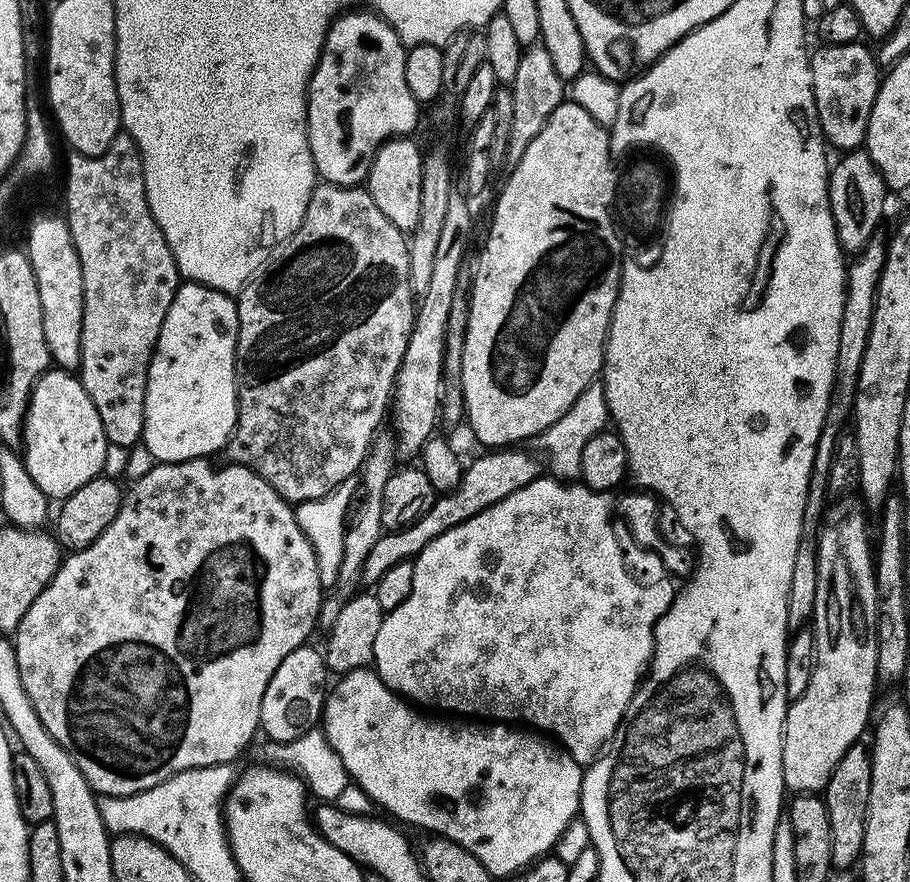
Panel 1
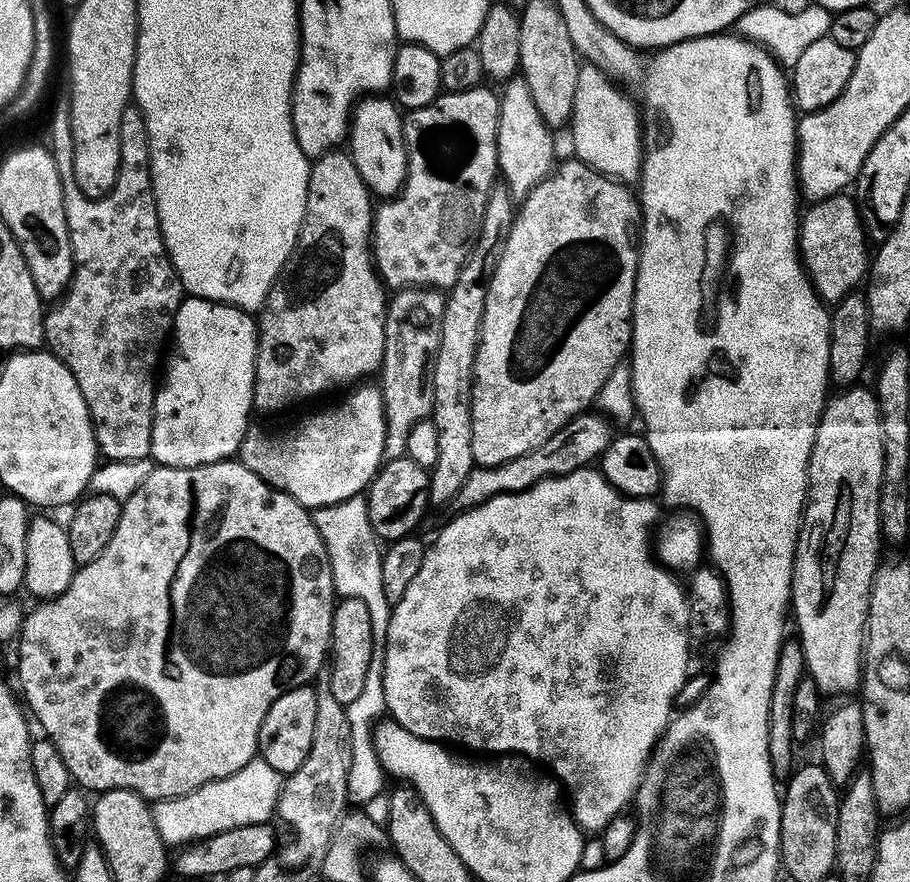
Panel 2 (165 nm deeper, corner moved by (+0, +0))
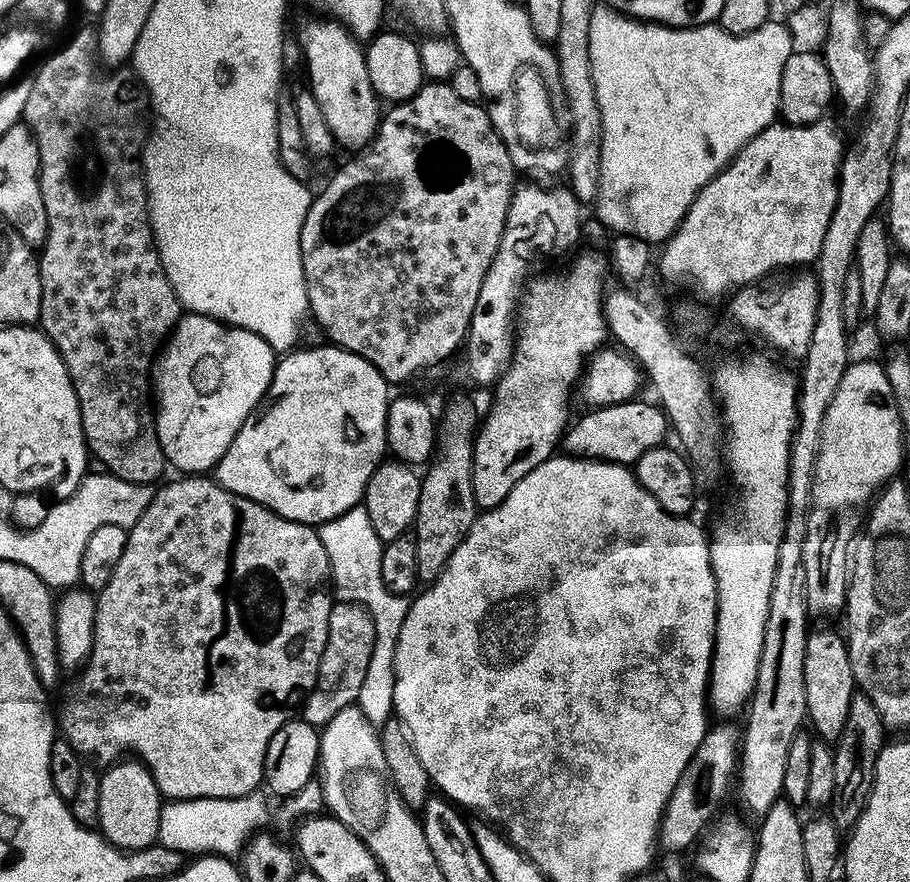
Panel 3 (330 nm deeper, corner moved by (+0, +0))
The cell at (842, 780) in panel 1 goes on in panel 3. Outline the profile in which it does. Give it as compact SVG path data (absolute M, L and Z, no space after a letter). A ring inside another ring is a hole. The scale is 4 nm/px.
M813 627L806 642L806 720L821 741L835 742L846 728L850 698L858 690L854 670L850 670L848 641L832 628Z

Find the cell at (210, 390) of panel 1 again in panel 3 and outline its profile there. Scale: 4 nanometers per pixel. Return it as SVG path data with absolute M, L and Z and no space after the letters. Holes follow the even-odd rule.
M181 315L166 343L159 349L150 373L156 433L165 461L171 467L173 464L181 468L179 471L184 474L204 474L215 469L230 442L234 442L238 430L242 430L246 418L263 400L277 363L277 353L258 334L212 320L209 316Z

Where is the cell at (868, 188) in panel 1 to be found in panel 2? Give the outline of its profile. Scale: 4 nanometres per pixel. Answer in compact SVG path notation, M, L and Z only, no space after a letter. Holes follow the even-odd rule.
M841 194L813 203L800 222L800 259L813 288L825 302L839 302L855 293L870 271L870 241L864 230L862 208L849 196Z

